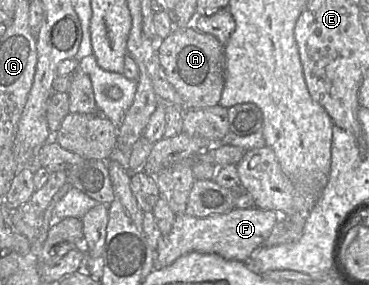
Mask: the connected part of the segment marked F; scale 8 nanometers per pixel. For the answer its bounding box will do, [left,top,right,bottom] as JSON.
[155,207,280,269]

